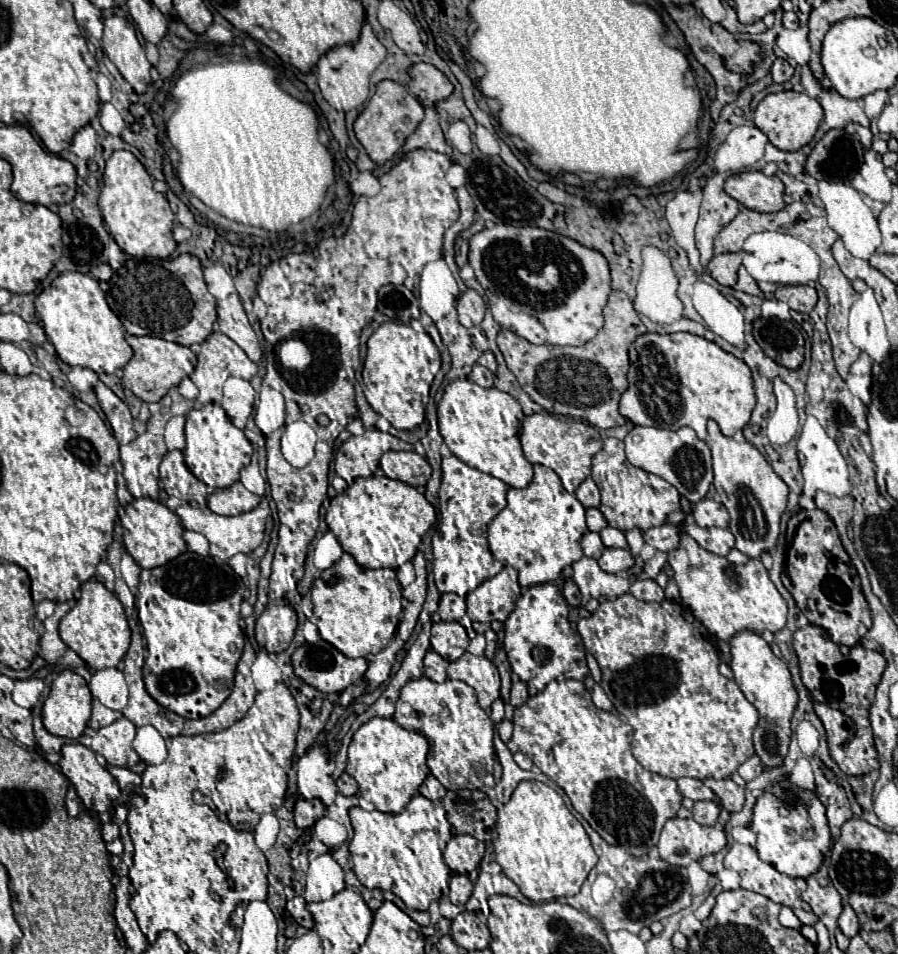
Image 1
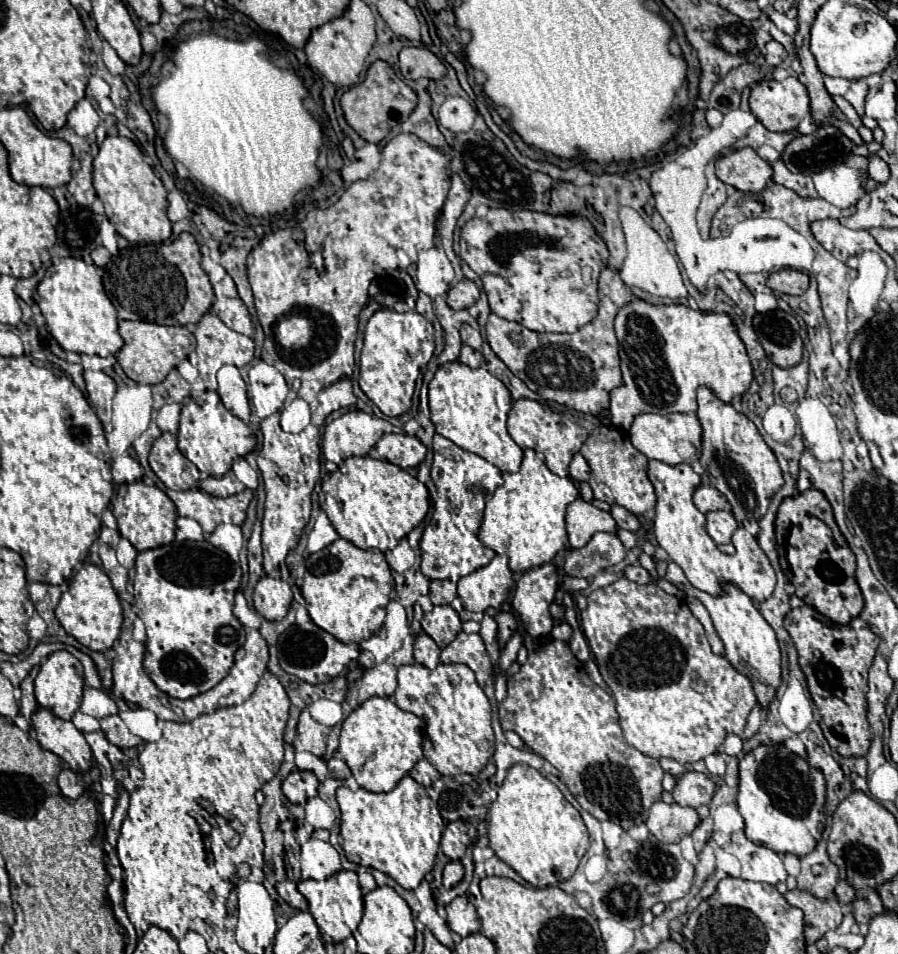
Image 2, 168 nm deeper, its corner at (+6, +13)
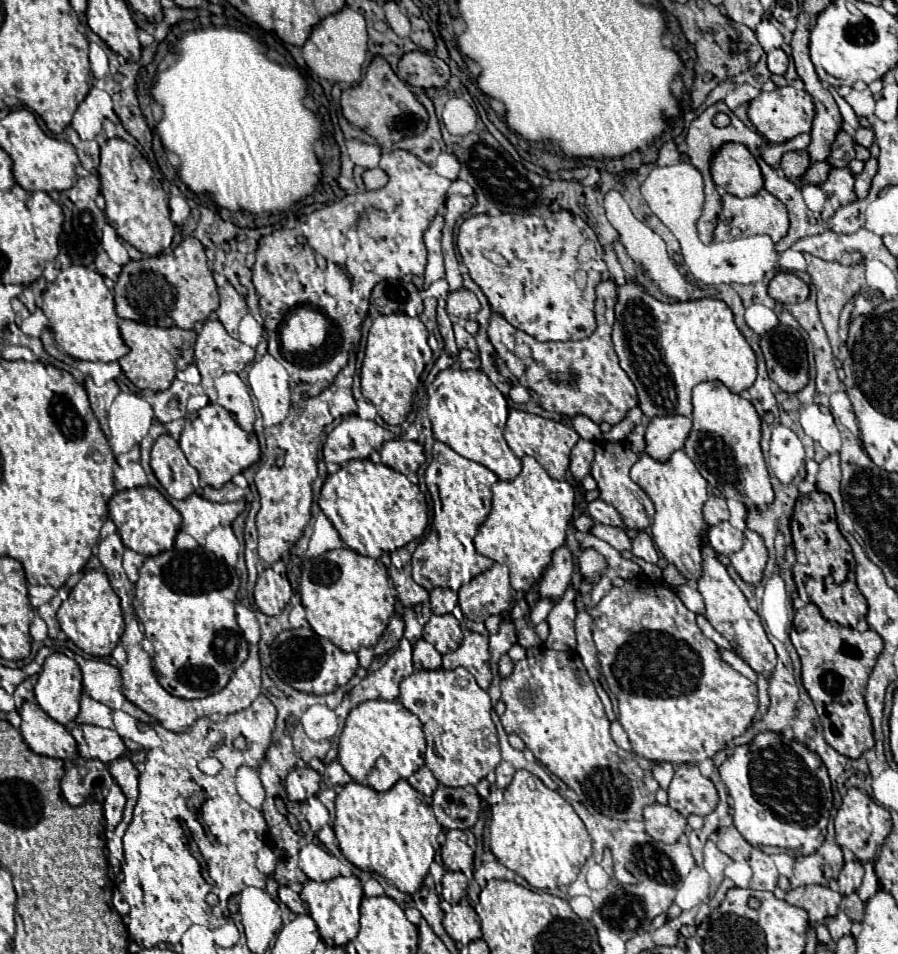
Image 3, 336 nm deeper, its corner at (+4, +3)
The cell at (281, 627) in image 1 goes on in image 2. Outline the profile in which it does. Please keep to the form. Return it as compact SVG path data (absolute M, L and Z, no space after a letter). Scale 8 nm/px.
M263 576L253 592L253 606L267 622L281 622L289 606L293 602L293 594L287 582Z

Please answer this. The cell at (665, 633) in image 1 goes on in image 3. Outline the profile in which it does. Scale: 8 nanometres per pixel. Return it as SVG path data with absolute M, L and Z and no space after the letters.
M635 578L621 588L611 588L591 610L593 642L599 652L601 672L609 690L619 700L619 722L629 736L635 754L653 762L697 764L715 756L733 738L743 734L757 712L757 686L733 670L719 654L717 644L703 636L695 614L683 606L679 596L665 582Z

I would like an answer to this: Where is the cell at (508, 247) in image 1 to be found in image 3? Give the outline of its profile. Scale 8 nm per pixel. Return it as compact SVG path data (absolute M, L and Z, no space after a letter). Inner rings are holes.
M559 210L553 212L549 218L541 216L523 216L523 214L501 214L501 216L487 216L487 214L475 214L463 220L459 226L457 236L457 248L461 252L463 264L469 270L471 280L483 290L487 296L491 310L501 314L509 324L515 328L527 332L539 342L565 342L565 340L583 340L593 334L595 330L595 288L601 280L609 278L607 264L603 260L603 248L595 236L595 232L587 226L585 220L579 216ZM585 242L591 242L595 246L595 252L591 258L581 258L581 248ZM483 250L495 252L501 256L501 264L491 262Z

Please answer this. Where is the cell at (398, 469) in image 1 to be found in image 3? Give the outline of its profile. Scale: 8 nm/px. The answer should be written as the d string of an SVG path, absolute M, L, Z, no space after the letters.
M403 438L385 442L381 446L379 454L381 454L381 464L385 464L401 474L417 472L417 468L425 462L423 446L419 442L403 440Z

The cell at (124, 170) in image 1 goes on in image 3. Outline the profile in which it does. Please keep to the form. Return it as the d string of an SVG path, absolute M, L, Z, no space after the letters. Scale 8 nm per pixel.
M109 138L101 146L99 178L101 178L101 194L107 200L105 206L107 220L125 242L133 244L137 250L151 256L171 246L175 224L169 218L167 194L163 192L161 182L153 176L151 166L145 162L141 152L133 144L121 138Z

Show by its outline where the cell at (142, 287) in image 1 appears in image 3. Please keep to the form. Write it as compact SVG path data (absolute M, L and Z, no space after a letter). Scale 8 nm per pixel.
M193 236L185 238L171 254L159 254L137 262L131 260L125 264L113 292L117 314L121 318L163 328L193 328L195 322L205 322L209 314L219 308L217 286L207 268L205 248Z

